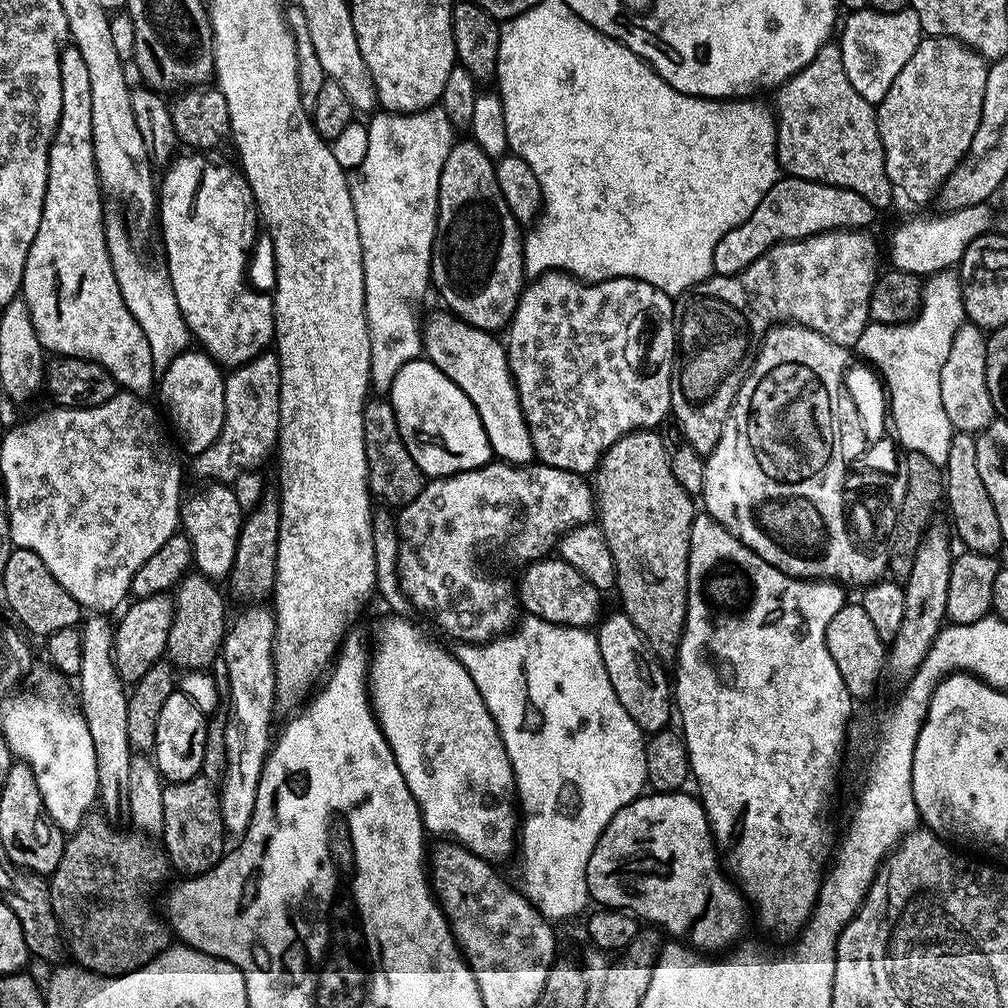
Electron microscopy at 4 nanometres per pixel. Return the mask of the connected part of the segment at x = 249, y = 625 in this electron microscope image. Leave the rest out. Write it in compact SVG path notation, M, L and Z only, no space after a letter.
M248 606L245 612L240 612L231 617L224 634L224 647L222 649L222 664L228 671L228 688L226 684L226 696L232 699L232 712L230 711L230 723L226 726L226 770L222 783L219 785L220 813L224 823L225 833L229 837L243 837L248 831L252 815L254 814L254 802L258 798L258 782L262 778L264 762L270 751L270 736L268 731L272 728L272 707L278 704L276 698L276 667L272 661L272 644L276 641L276 618L271 611L264 606Z

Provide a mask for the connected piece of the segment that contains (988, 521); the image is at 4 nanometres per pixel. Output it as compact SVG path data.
M953 431L952 433L952 437L950 438L950 454L946 454L946 462L944 463L944 465L942 465L942 468L943 468L943 473L944 473L944 495L946 497L946 508L949 508L950 511L952 511L952 524L951 524L951 527L954 529L954 532L955 532L955 528L956 527L956 532L955 532L955 535L958 537L958 540L959 540L959 536L960 535L960 540L962 543L964 543L963 547L965 549L967 549L967 551L969 552L977 552L978 554L986 554L987 556L996 556L997 553L999 553L999 548L1000 547L1005 547L1005 540L1002 538L1002 526L998 526L998 514L997 512L995 512L994 510L994 502L990 502L990 493L986 490L986 485L982 483L982 477L980 475L980 472L978 471L978 446L976 445L976 436L973 435L973 433L971 432L958 432L958 431Z

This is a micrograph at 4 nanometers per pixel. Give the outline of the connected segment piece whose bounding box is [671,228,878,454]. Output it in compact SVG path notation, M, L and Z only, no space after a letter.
M835 228L832 232L814 234L801 240L784 240L746 266L746 270L733 276L713 274L675 297L678 351L672 366L671 415L674 420L676 416L679 435L690 446L694 446L694 450L707 454L714 450L714 446L718 446L718 438L722 438L722 426L726 426L726 418L740 383L744 381L745 365L749 363L750 353L763 340L765 332L777 322L801 324L830 338L830 342L838 346L855 349L858 338L862 338L862 330L870 323L868 304L872 301L872 291L878 279L876 240L870 233L858 228Z

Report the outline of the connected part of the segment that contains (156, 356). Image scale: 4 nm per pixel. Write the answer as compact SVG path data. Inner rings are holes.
M109 219L104 237L108 243L108 253L114 266L114 278L120 287L122 298L138 326L142 326L146 342L150 342L152 367L157 373L163 374L170 366L170 362L178 358L178 354L189 351L190 348L190 333L182 318L182 310L178 310L178 298L174 298L172 284L163 271L155 272L150 265L144 264L143 258L136 253L137 245L130 239L128 228L121 221L119 224L118 221Z

